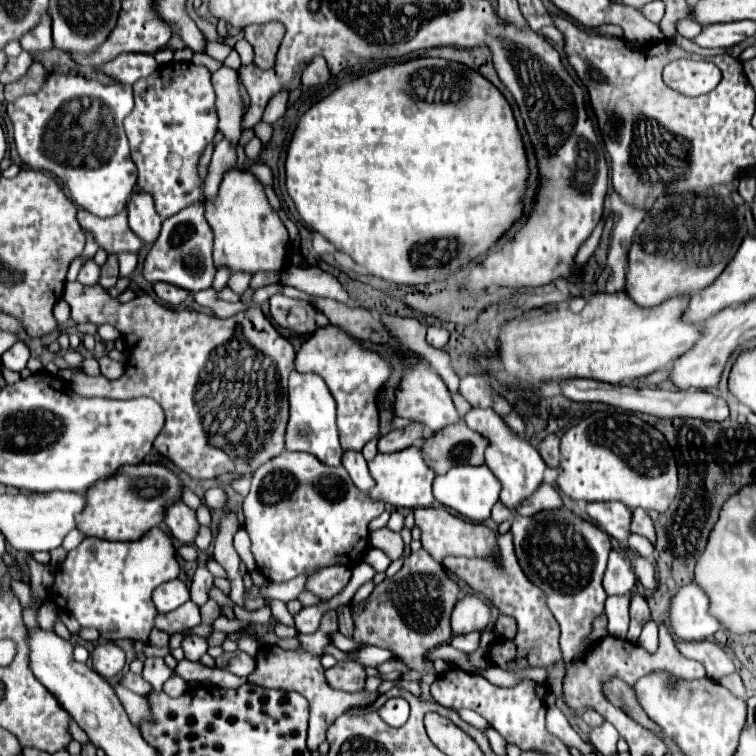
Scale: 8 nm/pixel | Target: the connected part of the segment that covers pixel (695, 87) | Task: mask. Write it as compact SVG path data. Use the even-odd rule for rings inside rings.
M681 58L669 62L663 70L663 82L685 96L707 94L711 88L719 84L719 80L721 80L719 68L707 60Z

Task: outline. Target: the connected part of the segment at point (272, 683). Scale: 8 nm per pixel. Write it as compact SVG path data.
M335 610L323 614L321 626L315 634L311 636L299 636L303 648L301 650L283 650L279 646L271 646L265 644L261 646L259 654L257 654L257 668L247 676L249 682L259 684L263 688L285 688L285 690L295 690L299 694L303 694L309 700L311 706L311 718L309 718L309 736L307 736L307 746L311 752L317 752L317 746L325 740L325 732L327 728L333 724L333 720L337 720L337 716L341 716L347 708L351 706L363 706L369 704L377 698L377 694L367 694L367 692L343 692L343 690L335 690L327 684L325 680L325 670L321 666L321 654L323 648L327 644L331 644L331 634L337 632L337 614Z

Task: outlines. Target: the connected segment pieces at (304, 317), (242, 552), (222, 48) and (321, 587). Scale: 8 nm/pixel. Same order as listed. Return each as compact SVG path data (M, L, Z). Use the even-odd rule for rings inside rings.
M277 294L269 300L271 304L271 318L287 330L293 330L297 334L313 334L317 328L327 326L327 318L323 312L319 312L315 306L293 300L283 294Z
M241 526L241 528L237 530L237 534L235 534L235 550L237 550L237 554L241 556L241 560L245 562L245 566L247 566L249 572L257 570L257 564L255 564L255 560L253 560L251 550L249 550L249 536L247 536L247 532L245 532L243 526Z
M207 40L207 44L205 44L205 54L209 54L211 58L217 58L217 60L225 60L231 50L233 48L229 44L225 44L225 42L211 42L211 40Z
M335 564L333 568L323 568L315 572L307 580L307 590L321 598L321 602L331 600L337 596L351 580L351 568L345 568L343 564Z

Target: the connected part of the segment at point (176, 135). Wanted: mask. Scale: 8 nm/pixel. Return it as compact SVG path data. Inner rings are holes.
M171 62L159 66L153 76L137 80L133 84L135 108L125 118L125 132L131 146L131 158L139 170L137 186L151 192L155 198L155 208L161 218L169 218L185 206L203 198L203 182L197 176L197 162L205 146L213 142L217 132L217 110L215 110L215 90L211 86L211 72L205 66L195 66L191 62Z

